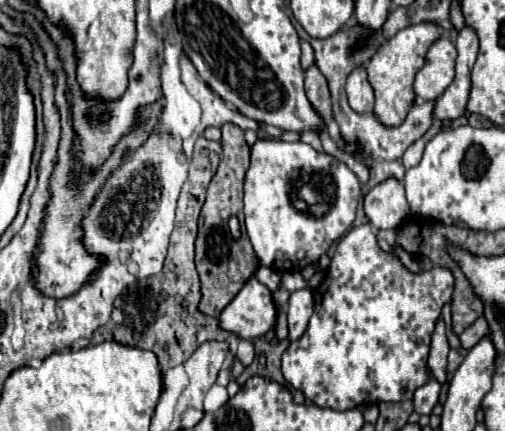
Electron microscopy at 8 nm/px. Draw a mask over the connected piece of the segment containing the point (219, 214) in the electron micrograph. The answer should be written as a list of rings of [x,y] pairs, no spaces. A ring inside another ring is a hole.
[[[223,125],[223,157],[217,167],[215,177],[207,189],[207,201],[201,209],[199,217],[199,235],[195,243],[195,263],[201,279],[201,301],[199,311],[209,317],[219,317],[219,313],[231,303],[235,293],[243,287],[243,283],[257,271],[259,259],[249,243],[245,229],[241,227],[241,237],[235,239],[229,231],[229,217],[243,217],[243,177],[249,167],[249,145],[245,143],[243,131],[237,125]]]

